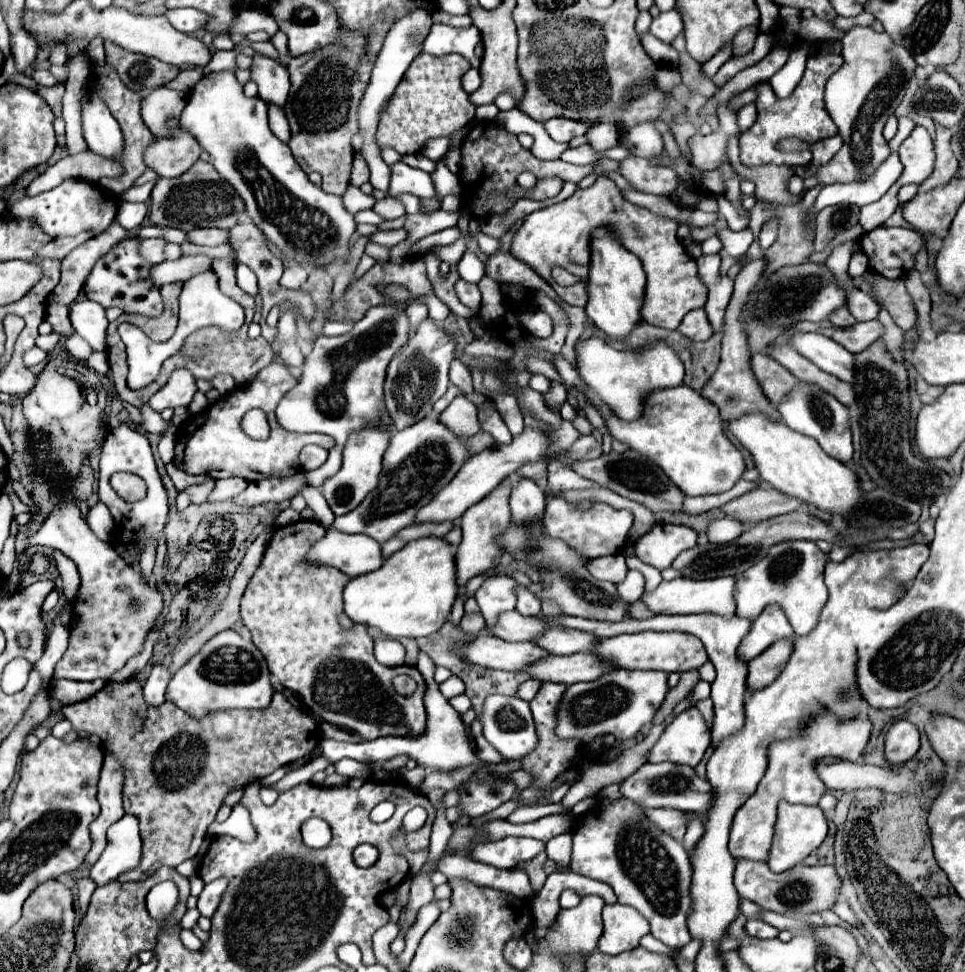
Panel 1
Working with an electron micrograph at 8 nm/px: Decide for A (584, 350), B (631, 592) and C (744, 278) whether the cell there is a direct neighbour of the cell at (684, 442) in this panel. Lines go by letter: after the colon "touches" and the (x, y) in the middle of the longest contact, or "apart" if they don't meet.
A: touches (642, 407)
B: apart
C: touches (712, 403)

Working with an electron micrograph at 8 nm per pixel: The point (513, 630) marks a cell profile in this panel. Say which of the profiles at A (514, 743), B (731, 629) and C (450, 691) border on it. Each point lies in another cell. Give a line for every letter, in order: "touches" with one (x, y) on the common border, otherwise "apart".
A: apart
B: touches (543, 620)
C: apart

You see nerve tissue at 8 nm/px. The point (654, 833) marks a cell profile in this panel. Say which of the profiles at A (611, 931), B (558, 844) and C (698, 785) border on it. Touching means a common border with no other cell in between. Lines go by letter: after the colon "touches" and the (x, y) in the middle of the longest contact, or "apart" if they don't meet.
A: touches (639, 912)
B: touches (571, 849)
C: touches (632, 801)

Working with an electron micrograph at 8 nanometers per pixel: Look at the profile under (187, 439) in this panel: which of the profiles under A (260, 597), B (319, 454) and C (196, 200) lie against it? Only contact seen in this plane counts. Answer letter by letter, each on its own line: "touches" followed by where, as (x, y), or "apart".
A: apart
B: touches (307, 445)
C: apart

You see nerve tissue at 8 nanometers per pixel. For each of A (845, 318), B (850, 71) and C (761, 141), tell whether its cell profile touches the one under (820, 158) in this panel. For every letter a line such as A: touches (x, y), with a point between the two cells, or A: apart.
A: apart
B: touches (833, 155)
C: touches (823, 138)

